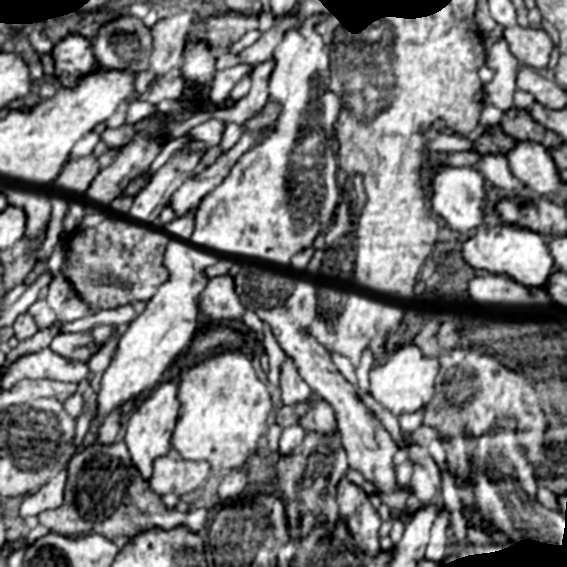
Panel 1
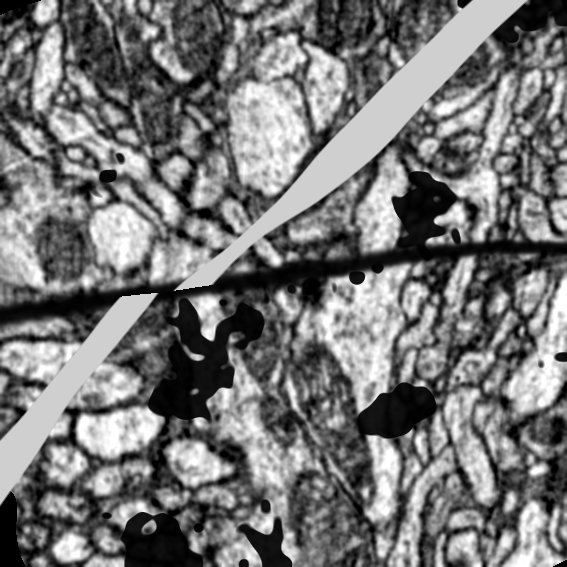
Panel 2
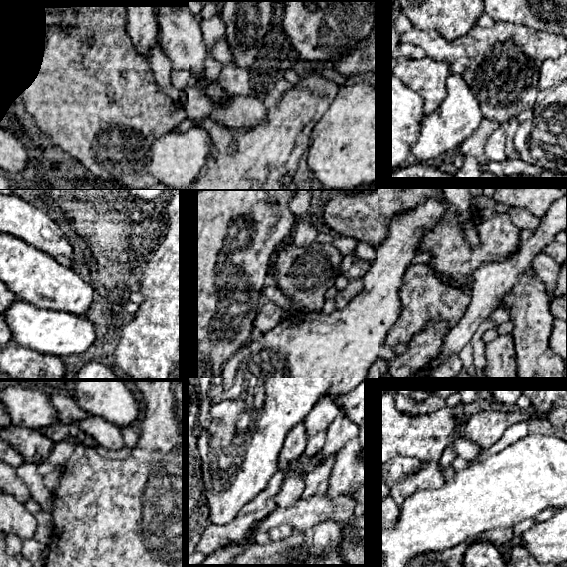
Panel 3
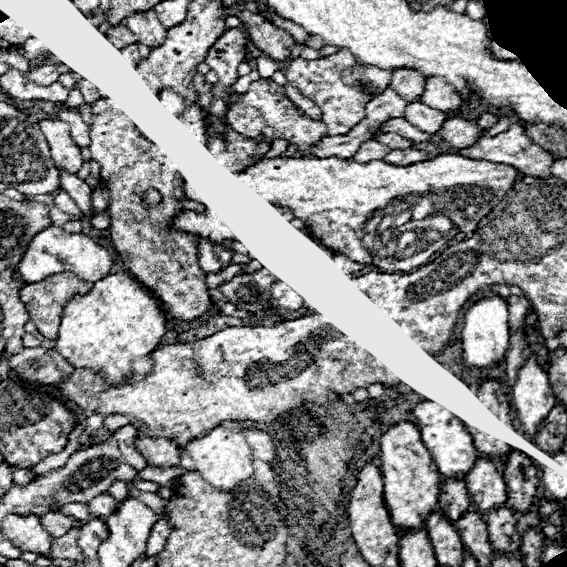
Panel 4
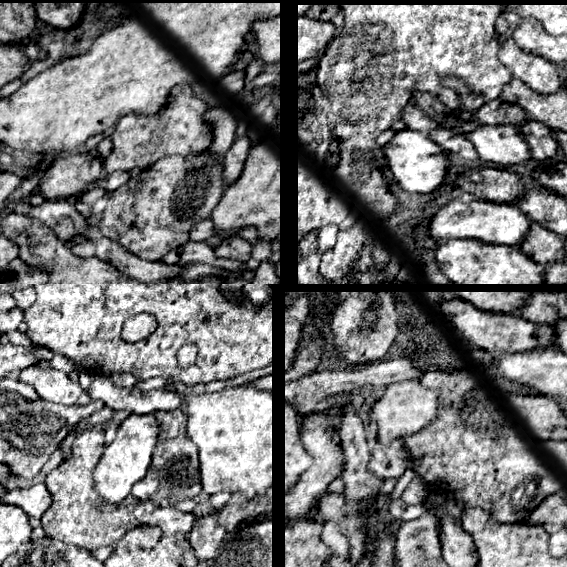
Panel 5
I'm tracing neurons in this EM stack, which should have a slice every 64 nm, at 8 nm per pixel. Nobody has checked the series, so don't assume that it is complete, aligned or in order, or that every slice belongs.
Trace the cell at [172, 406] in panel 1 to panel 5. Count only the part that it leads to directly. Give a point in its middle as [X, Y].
[127, 461]

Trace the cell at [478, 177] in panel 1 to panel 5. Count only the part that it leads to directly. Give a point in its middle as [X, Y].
[421, 166]

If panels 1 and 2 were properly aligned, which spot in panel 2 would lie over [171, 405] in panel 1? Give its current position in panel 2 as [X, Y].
[314, 116]

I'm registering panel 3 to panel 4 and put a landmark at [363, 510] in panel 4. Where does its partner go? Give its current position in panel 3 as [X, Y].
[45, 229]

